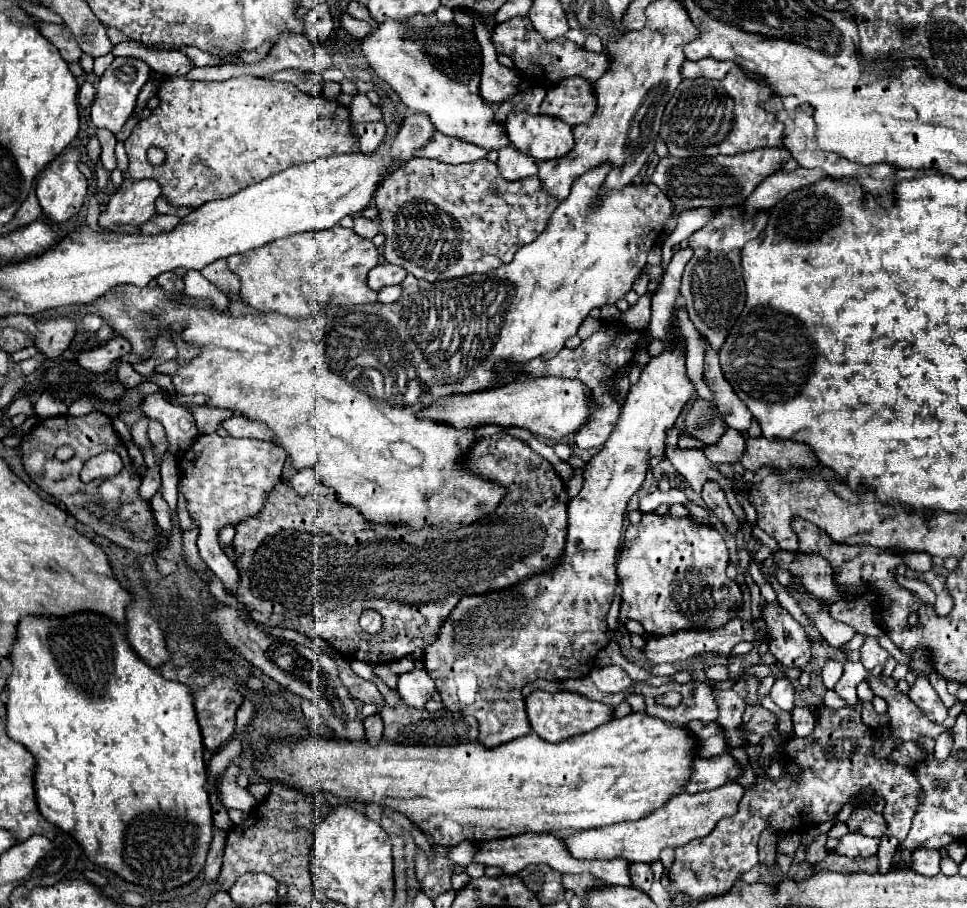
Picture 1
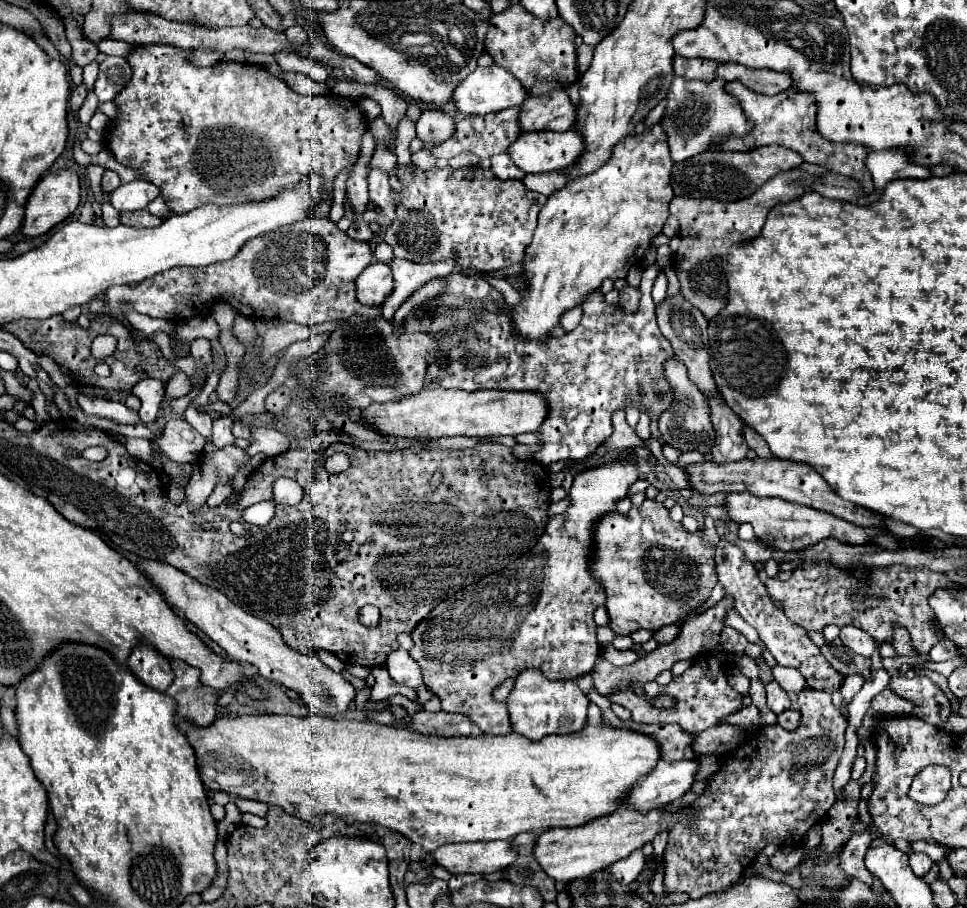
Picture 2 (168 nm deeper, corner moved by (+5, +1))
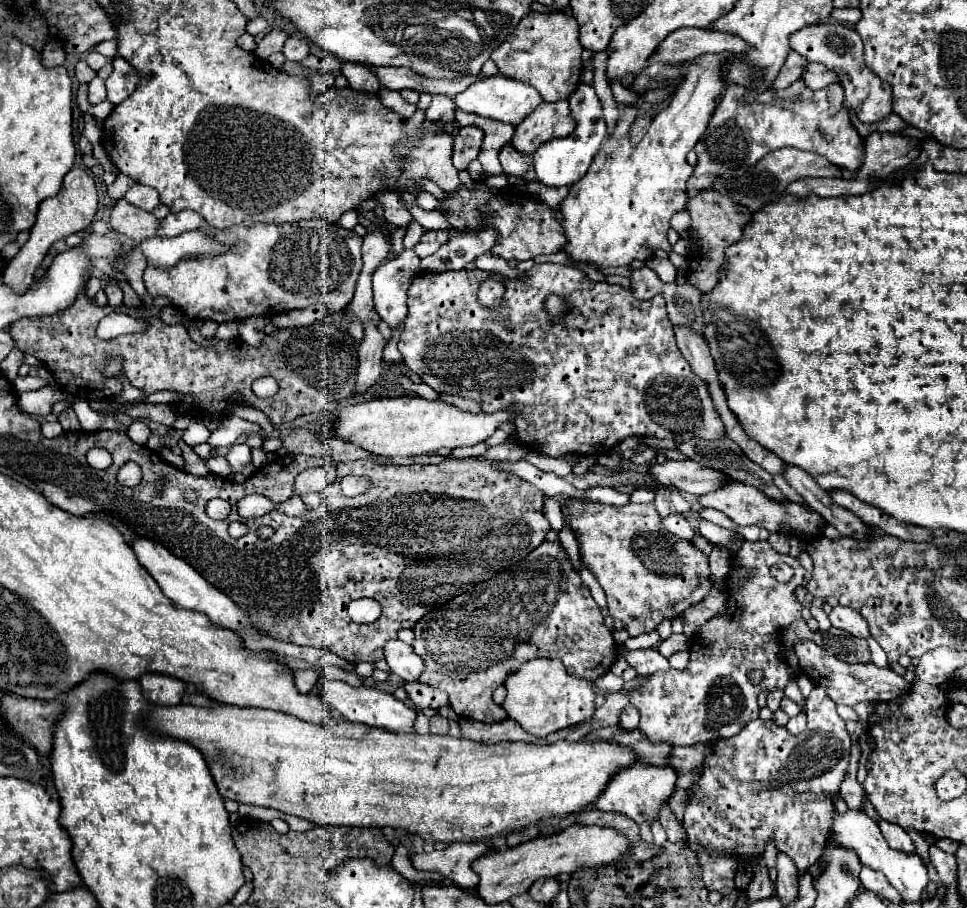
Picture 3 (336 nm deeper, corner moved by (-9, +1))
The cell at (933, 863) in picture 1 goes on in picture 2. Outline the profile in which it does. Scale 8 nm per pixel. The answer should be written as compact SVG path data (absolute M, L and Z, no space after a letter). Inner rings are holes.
M910 853L910 867L912 867L914 875L922 879L930 871L932 859L928 855L924 855L924 853Z

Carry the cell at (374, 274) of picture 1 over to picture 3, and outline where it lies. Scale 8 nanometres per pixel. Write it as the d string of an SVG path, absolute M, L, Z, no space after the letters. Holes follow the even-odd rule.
M404 249L400 257L382 263L374 271L374 307L380 319L388 323L392 333L406 319L406 291L412 279L420 273L418 263L420 259L416 253L412 249Z

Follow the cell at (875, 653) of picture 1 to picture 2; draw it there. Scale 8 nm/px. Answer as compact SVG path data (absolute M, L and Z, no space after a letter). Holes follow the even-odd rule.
M842 627L840 629L840 641L850 647L854 653L864 655L864 657L872 657L872 651L876 651L876 643L872 643L872 639L868 639L868 635L864 635L864 631L860 631L858 627Z

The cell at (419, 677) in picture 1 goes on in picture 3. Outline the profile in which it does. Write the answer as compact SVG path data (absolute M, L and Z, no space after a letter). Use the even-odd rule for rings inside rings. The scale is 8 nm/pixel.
M390 639L384 645L384 657L386 657L390 671L404 681L418 681L420 673L424 671L424 663L412 651L412 645L400 639Z

